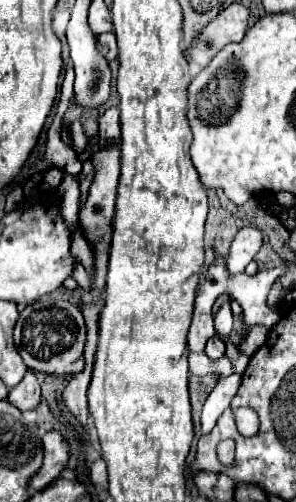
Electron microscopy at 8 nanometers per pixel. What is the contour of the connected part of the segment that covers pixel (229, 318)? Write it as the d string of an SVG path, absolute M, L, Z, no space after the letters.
M226 302L226 304L220 308L220 312L216 314L214 326L216 326L218 334L230 334L230 332L232 332L234 316L232 316L232 312L230 312L230 304L228 304L228 302Z

